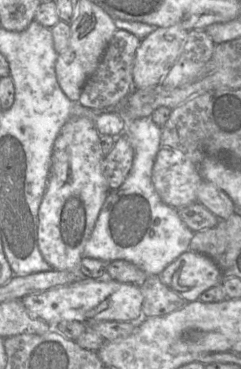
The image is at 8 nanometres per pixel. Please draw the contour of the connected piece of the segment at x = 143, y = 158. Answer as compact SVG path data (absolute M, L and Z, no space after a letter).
M150 117L128 119L122 134L134 149L133 164L123 184L108 193L84 247L83 257L105 262L125 260L147 275L159 276L167 265L190 250L189 244L195 232L184 224L177 209L160 199L152 183L153 165L162 147L161 130Z

